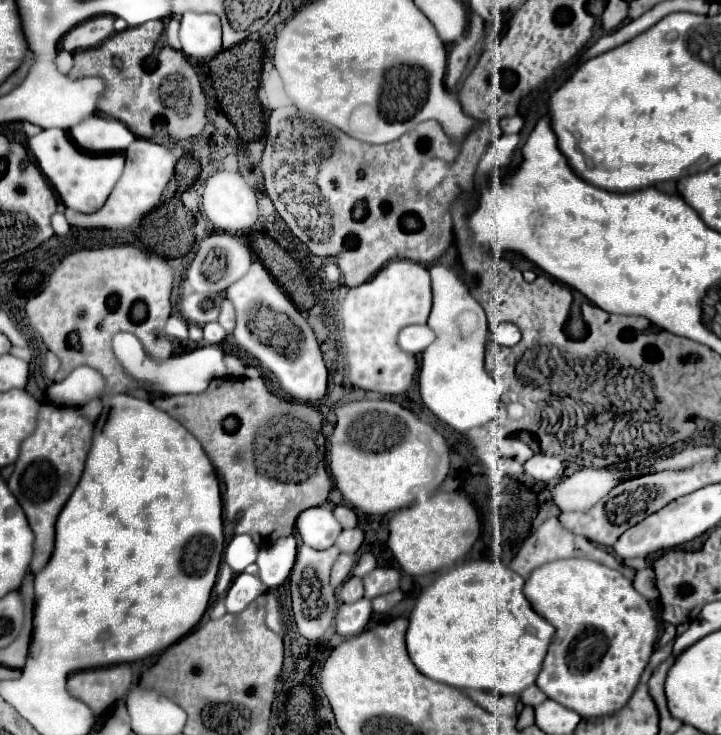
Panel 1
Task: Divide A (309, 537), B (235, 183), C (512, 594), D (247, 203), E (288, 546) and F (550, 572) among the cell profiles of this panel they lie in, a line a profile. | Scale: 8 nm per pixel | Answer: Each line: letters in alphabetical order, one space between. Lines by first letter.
A
B D
C
E
F

